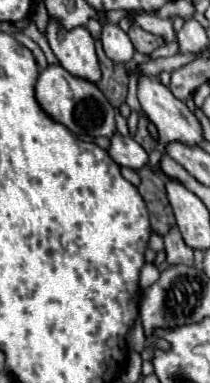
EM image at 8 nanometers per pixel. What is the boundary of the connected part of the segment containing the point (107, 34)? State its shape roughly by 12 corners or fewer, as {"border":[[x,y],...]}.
{"border":[[118,25],[102,27],[104,53],[114,63],[134,55],[130,37]]}

